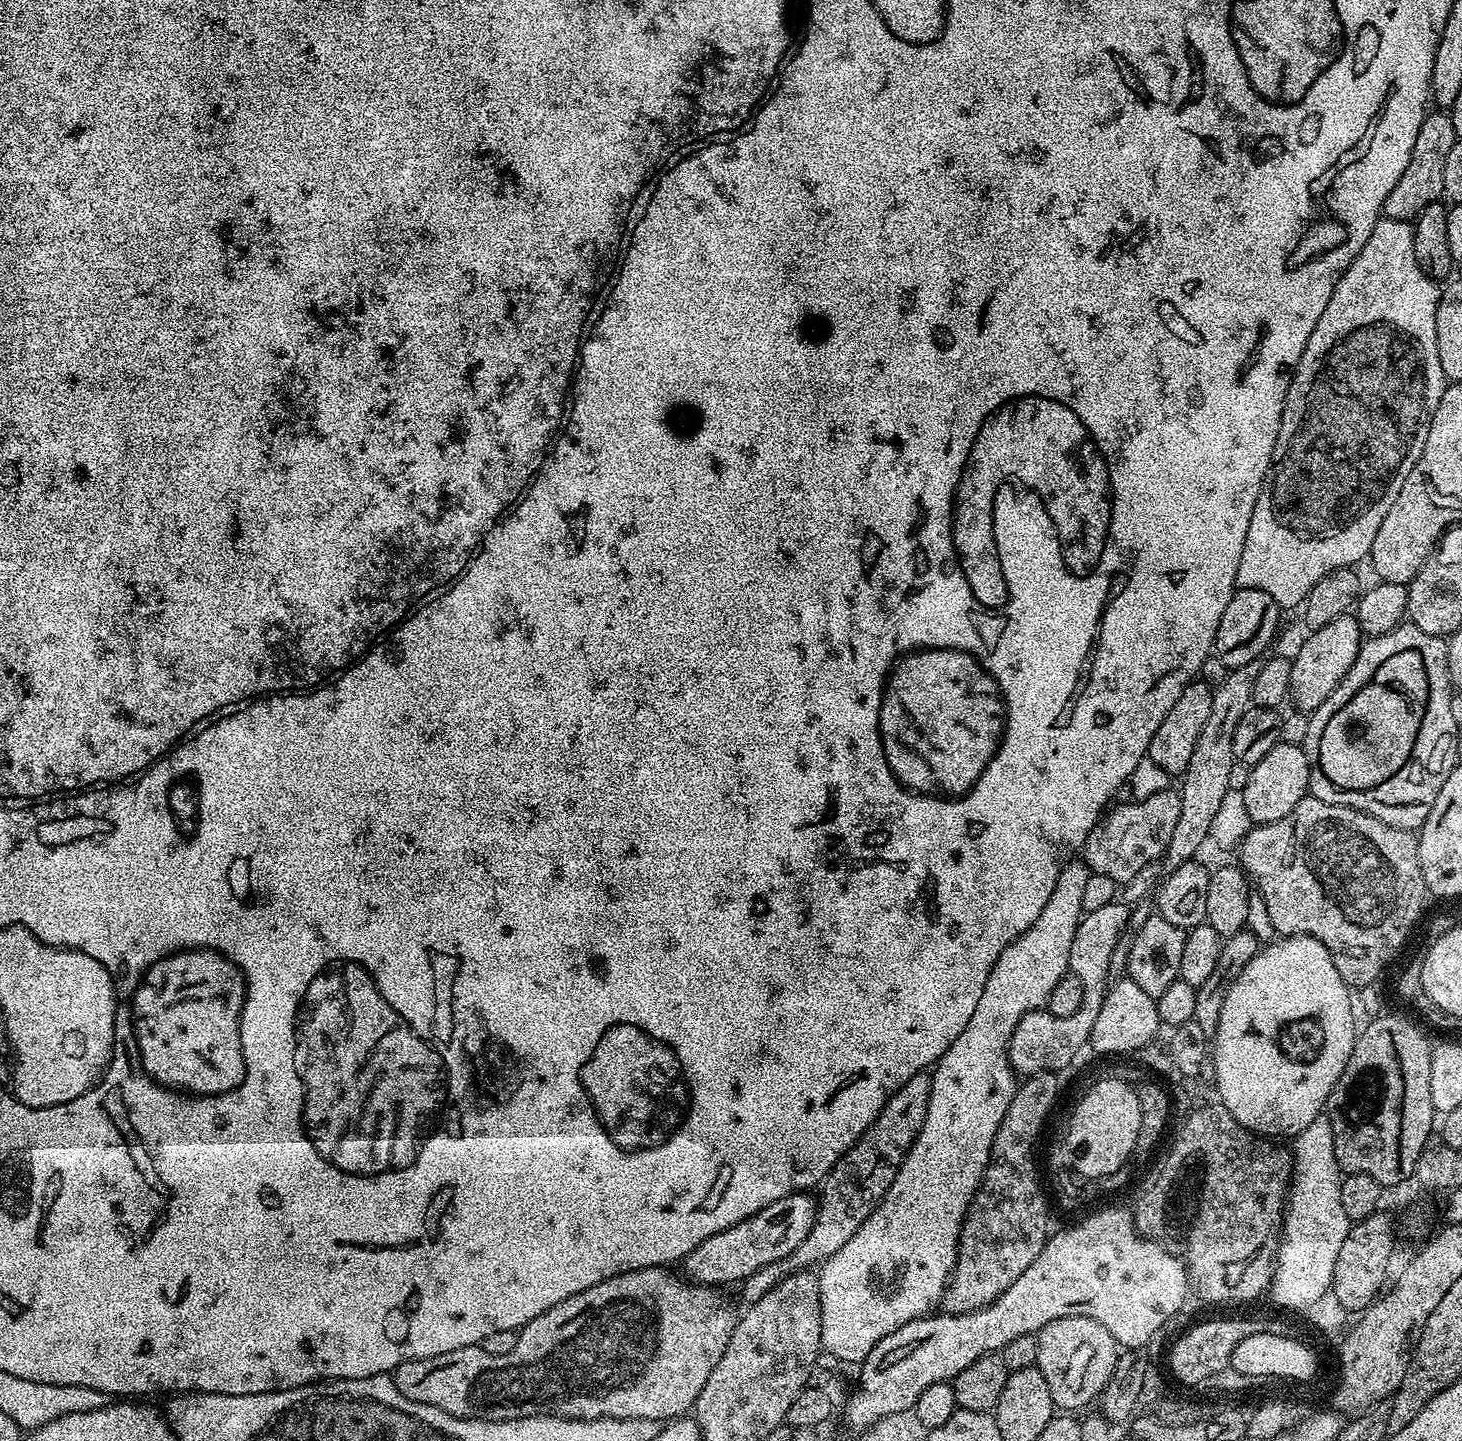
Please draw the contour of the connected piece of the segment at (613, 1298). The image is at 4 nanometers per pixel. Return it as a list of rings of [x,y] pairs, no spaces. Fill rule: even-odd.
[[[664,1266],[623,1272],[609,1280],[598,1282],[590,1286],[590,1290],[582,1290],[566,1298],[566,1302],[558,1302],[558,1306],[550,1306],[550,1310],[538,1314],[538,1318],[519,1329],[518,1346],[514,1346],[510,1354],[486,1354],[482,1346],[471,1344],[465,1348],[450,1350],[446,1354],[402,1362],[394,1373],[396,1389],[414,1402],[438,1406],[438,1410],[446,1410],[446,1414],[454,1414],[461,1420],[513,1420],[523,1416],[547,1414],[565,1416],[568,1420],[601,1420],[605,1416],[619,1420],[671,1422],[695,1409],[698,1394],[702,1394],[702,1386],[706,1386],[706,1378],[710,1378],[714,1366],[718,1366],[722,1354],[726,1354],[726,1342],[730,1342],[732,1328],[736,1325],[738,1316],[737,1313],[724,1309],[724,1296],[720,1292],[723,1291],[712,1286],[693,1286],[683,1275],[675,1276],[672,1270]]]

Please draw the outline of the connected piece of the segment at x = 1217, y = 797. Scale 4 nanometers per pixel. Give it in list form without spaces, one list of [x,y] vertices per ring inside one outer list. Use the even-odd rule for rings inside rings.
[[[1261,659],[1248,662],[1242,667],[1231,669],[1225,680],[1212,691],[1210,715],[1199,735],[1190,763],[1182,773],[1182,786],[1178,791],[1182,802],[1179,822],[1174,826],[1168,848],[1161,859],[1163,869],[1169,873],[1186,861],[1193,859],[1200,846],[1209,839],[1212,819],[1221,805],[1226,792],[1230,790],[1229,780],[1235,764],[1233,758],[1233,738],[1235,727],[1241,721],[1242,714],[1248,712],[1253,705],[1252,696],[1254,681],[1258,678],[1263,661]]]

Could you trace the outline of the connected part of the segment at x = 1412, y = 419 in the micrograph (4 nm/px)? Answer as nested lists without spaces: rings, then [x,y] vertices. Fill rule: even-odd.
[[[1381,218],[1374,226],[1374,230],[1370,230],[1366,246],[1362,246],[1354,262],[1350,262],[1347,270],[1340,275],[1340,281],[1334,286],[1334,294],[1330,294],[1330,302],[1326,302],[1326,310],[1322,310],[1322,318],[1318,318],[1318,326],[1314,326],[1310,342],[1306,342],[1306,350],[1302,350],[1302,358],[1292,371],[1292,381],[1288,387],[1282,410],[1282,422],[1278,430],[1278,442],[1274,442],[1272,461],[1262,490],[1258,494],[1258,502],[1254,502],[1254,514],[1250,518],[1250,530],[1246,530],[1246,546],[1242,550],[1242,562],[1238,562],[1236,575],[1239,587],[1266,590],[1266,594],[1270,594],[1270,598],[1274,598],[1274,602],[1279,604],[1281,609],[1299,609],[1310,594],[1310,590],[1314,590],[1318,578],[1326,578],[1330,570],[1359,565],[1359,560],[1363,556],[1365,559],[1371,553],[1374,534],[1378,534],[1382,518],[1386,518],[1394,498],[1398,498],[1398,490],[1402,490],[1402,482],[1406,482],[1406,474],[1414,470],[1422,454],[1422,446],[1426,446],[1426,434],[1430,430],[1432,415],[1438,406],[1438,398],[1442,398],[1446,387],[1442,362],[1438,362],[1436,333],[1436,311],[1441,289],[1437,281],[1428,277],[1418,266],[1414,256],[1412,230],[1413,225],[1409,221],[1387,218]]]

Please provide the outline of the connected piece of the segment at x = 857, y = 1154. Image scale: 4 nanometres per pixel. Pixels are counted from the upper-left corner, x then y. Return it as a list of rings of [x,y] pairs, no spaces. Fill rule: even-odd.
[[[922,1071],[914,1074],[910,1082],[903,1084],[893,1096],[888,1097],[878,1118],[874,1118],[874,1122],[860,1135],[858,1142],[854,1142],[854,1146],[850,1146],[850,1150],[842,1154],[840,1161],[832,1167],[824,1180],[819,1189],[821,1192],[820,1196],[818,1195],[814,1226],[810,1234],[806,1234],[802,1246],[798,1246],[794,1254],[778,1262],[770,1262],[770,1266],[762,1266],[762,1270],[750,1274],[748,1279],[743,1281],[745,1305],[750,1306],[758,1302],[762,1294],[774,1290],[774,1286],[778,1286],[783,1276],[815,1269],[825,1260],[829,1260],[842,1246],[846,1246],[850,1238],[854,1238],[862,1222],[866,1222],[866,1218],[870,1218],[873,1210],[883,1202],[886,1190],[890,1190],[910,1146],[918,1138],[922,1122],[926,1122],[931,1089],[932,1077],[927,1071]]]

